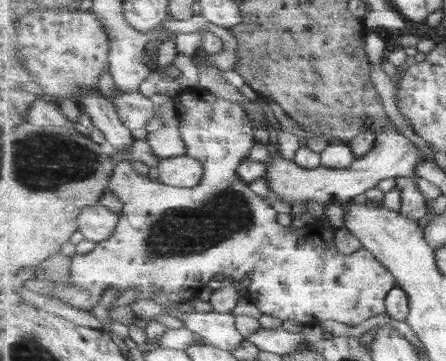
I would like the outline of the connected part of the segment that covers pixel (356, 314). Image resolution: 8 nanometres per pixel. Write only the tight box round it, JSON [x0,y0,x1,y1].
[17,87,396,326]

